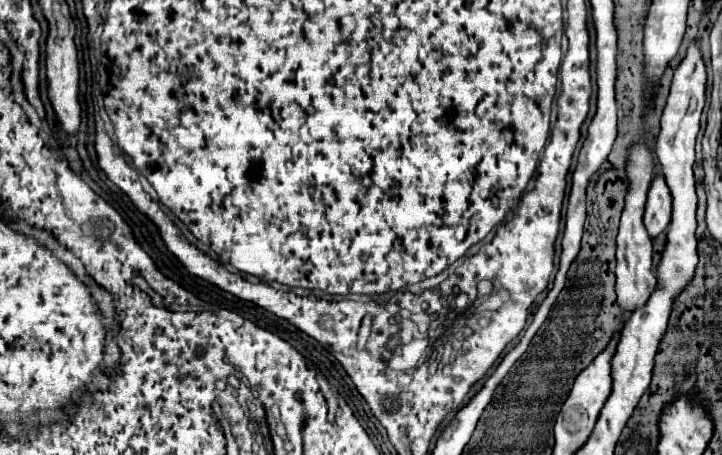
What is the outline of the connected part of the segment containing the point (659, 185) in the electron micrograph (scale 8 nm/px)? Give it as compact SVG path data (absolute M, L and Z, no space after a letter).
M656 173L648 189L648 201L646 201L646 211L644 211L644 225L650 237L660 235L668 227L670 207L672 207L672 197L670 197L668 185L664 183L664 175Z

